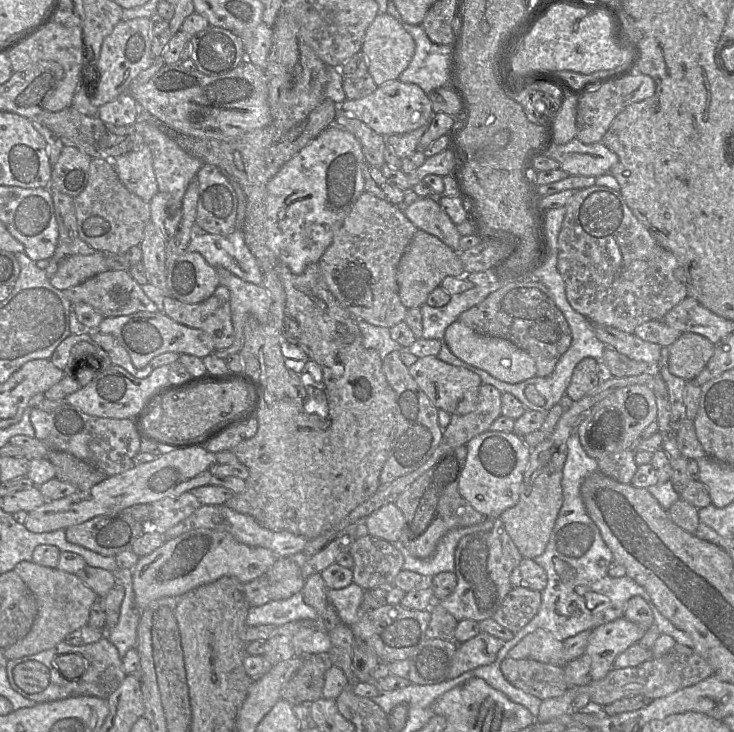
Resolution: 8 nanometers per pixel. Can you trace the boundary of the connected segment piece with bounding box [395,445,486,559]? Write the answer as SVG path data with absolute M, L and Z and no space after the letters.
M465 445L443 454L396 499L396 505L405 516L400 540L414 557L420 559L431 557L440 539L450 530L484 522L486 516L477 512L459 493L458 483L466 457Z

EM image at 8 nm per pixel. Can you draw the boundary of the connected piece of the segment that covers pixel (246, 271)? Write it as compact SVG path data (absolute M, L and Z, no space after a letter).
M194 224L186 250L199 252L214 268L225 268L243 281L263 286L259 263L247 247L241 230L221 236L209 234Z

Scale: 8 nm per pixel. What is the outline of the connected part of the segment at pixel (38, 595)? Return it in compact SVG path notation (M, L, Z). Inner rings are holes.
M33 561L19 562L14 571L35 596L37 616L30 631L15 644L3 650L3 655L7 660L30 656L50 649L64 641L68 634L87 625L90 609L99 597L75 574L41 566Z

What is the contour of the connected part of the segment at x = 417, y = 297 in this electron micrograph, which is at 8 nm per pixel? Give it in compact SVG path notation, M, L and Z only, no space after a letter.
M417 230L410 241L397 267L399 297L407 308L420 308L427 301L429 294L448 277L462 277L466 272L458 252L444 242L423 230Z

